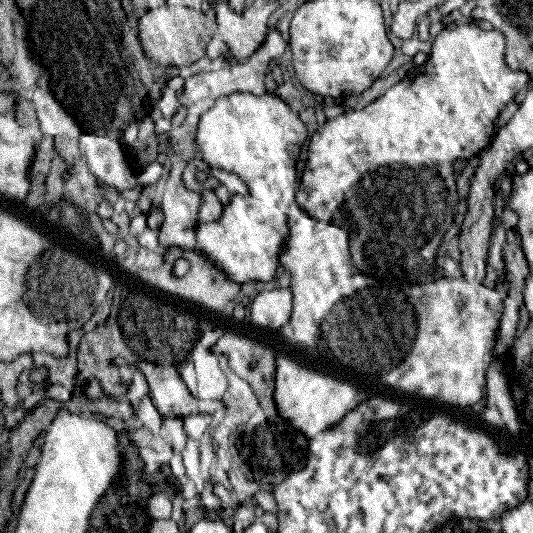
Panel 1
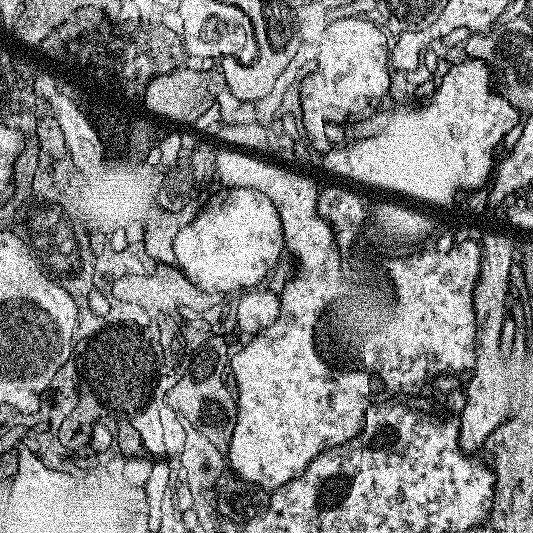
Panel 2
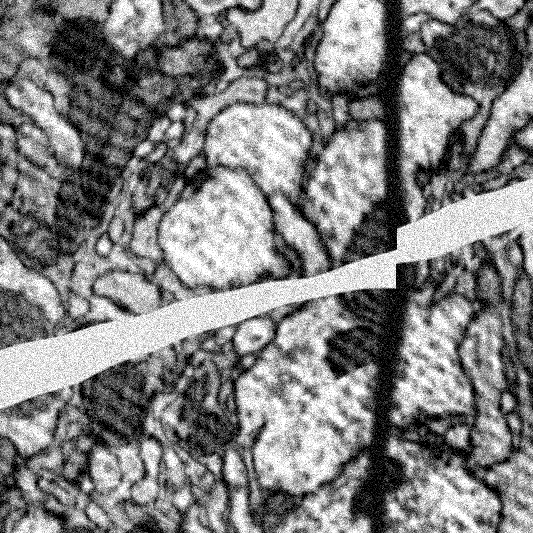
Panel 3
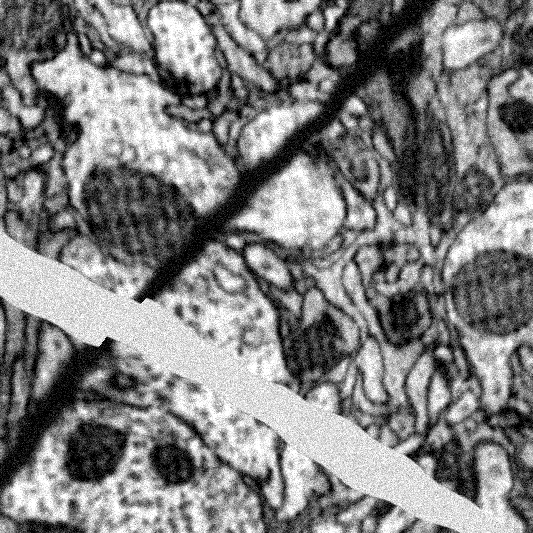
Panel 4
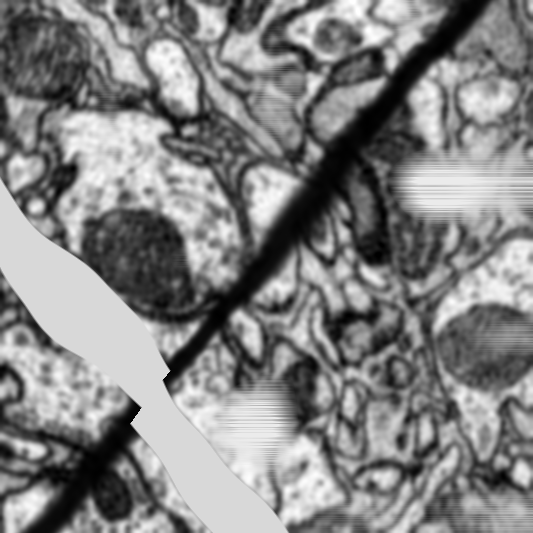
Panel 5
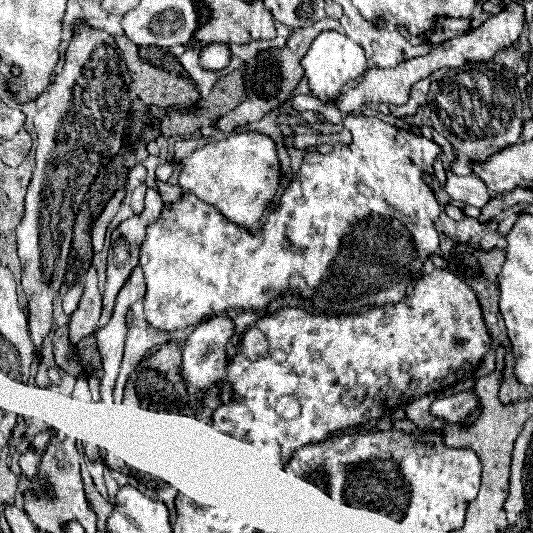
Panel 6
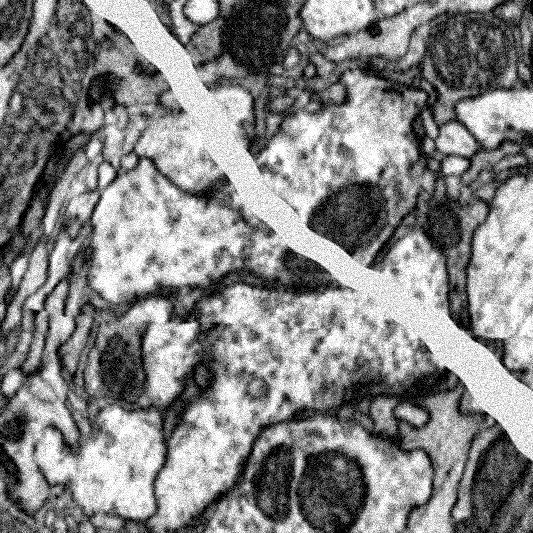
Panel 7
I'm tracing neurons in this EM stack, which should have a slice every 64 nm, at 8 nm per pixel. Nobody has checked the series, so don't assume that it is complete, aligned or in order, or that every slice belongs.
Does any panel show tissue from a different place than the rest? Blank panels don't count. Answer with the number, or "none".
none

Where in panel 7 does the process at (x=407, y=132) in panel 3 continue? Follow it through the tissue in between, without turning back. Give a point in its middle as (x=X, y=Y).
(x=330, y=190)

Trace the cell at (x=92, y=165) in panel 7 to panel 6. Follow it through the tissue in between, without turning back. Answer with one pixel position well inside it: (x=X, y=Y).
(x=137, y=196)

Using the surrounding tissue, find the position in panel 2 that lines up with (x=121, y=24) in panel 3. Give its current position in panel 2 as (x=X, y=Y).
(x=119, y=68)

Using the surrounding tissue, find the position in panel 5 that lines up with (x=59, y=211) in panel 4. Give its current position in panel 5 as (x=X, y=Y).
(x=6, y=298)

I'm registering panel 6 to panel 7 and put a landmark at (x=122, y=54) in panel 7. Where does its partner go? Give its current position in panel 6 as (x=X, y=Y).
(x=160, y=87)

